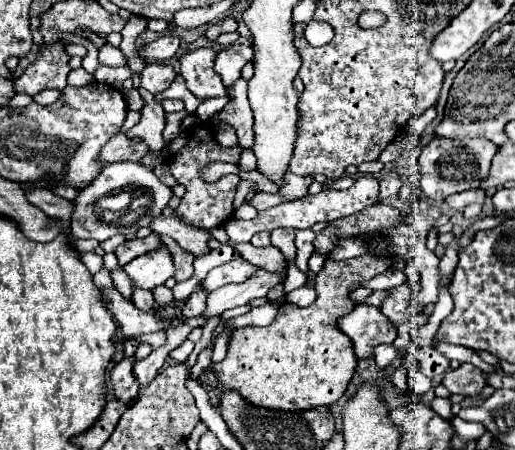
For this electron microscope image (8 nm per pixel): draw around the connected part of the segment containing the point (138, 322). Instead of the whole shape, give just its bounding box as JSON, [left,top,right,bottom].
[101,288,169,336]

